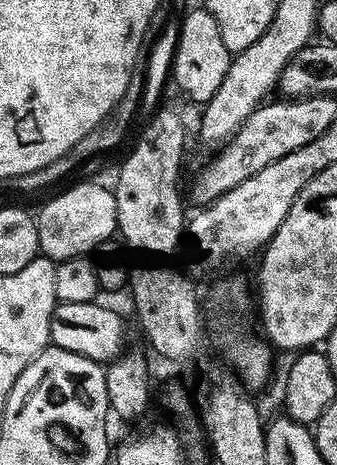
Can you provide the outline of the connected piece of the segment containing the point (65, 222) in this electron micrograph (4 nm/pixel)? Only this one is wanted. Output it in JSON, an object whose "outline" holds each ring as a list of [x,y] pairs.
{"outline":[[[75,184],[72,188],[57,193],[37,212],[37,223],[39,250],[42,255],[56,262],[74,256],[87,256],[116,235],[117,202],[114,191],[103,184]]]}

